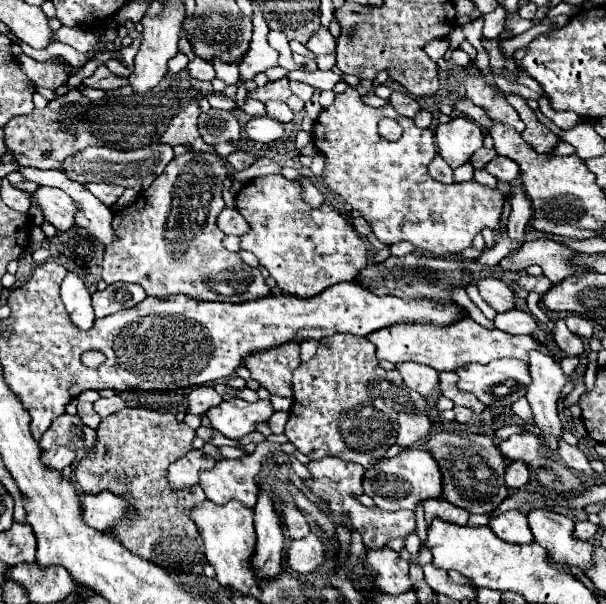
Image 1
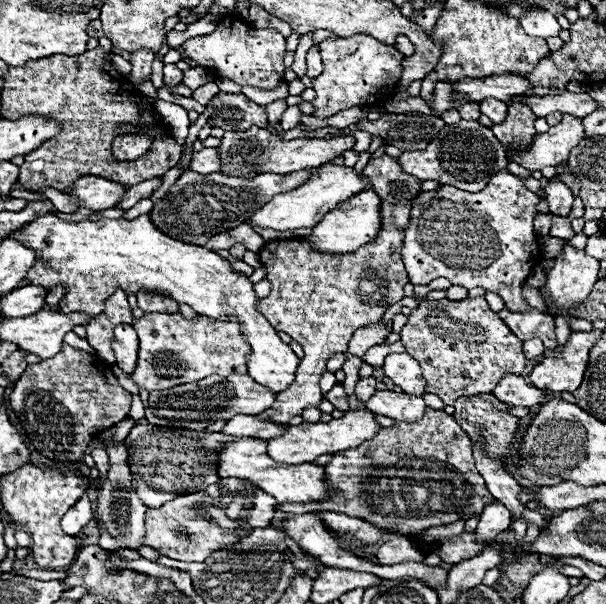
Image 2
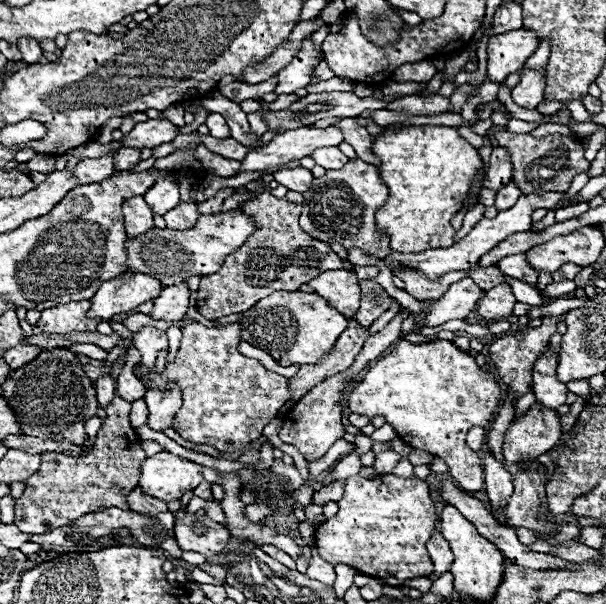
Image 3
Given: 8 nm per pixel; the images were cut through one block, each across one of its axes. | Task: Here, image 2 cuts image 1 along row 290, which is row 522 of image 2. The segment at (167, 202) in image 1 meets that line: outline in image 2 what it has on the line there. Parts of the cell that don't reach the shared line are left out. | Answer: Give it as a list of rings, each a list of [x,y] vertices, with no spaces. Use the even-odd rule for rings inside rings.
[[[224,478],[202,492],[178,496],[160,508],[150,508],[146,512],[144,544],[174,560],[200,562],[206,560],[212,550],[234,544],[236,540],[248,536],[252,528],[268,526],[276,514],[276,504],[278,502],[270,494],[256,488],[250,480]],[[230,504],[238,504],[240,510],[230,510]],[[178,528],[182,528],[182,534],[176,532]]]

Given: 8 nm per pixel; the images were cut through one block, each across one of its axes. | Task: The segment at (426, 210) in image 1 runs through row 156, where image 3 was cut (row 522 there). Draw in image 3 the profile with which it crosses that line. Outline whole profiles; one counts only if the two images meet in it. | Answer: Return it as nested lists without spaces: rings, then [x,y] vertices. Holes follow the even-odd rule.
[[[382,474],[376,478],[360,478],[352,476],[346,480],[344,496],[338,502],[338,512],[328,518],[318,530],[316,530],[316,544],[318,554],[330,562],[330,564],[348,564],[362,574],[376,576],[384,584],[400,586],[398,580],[408,578],[420,578],[430,576],[434,572],[432,562],[428,558],[426,542],[434,533],[434,524],[437,513],[430,496],[428,496],[428,484],[418,478],[398,478],[392,474]]]

